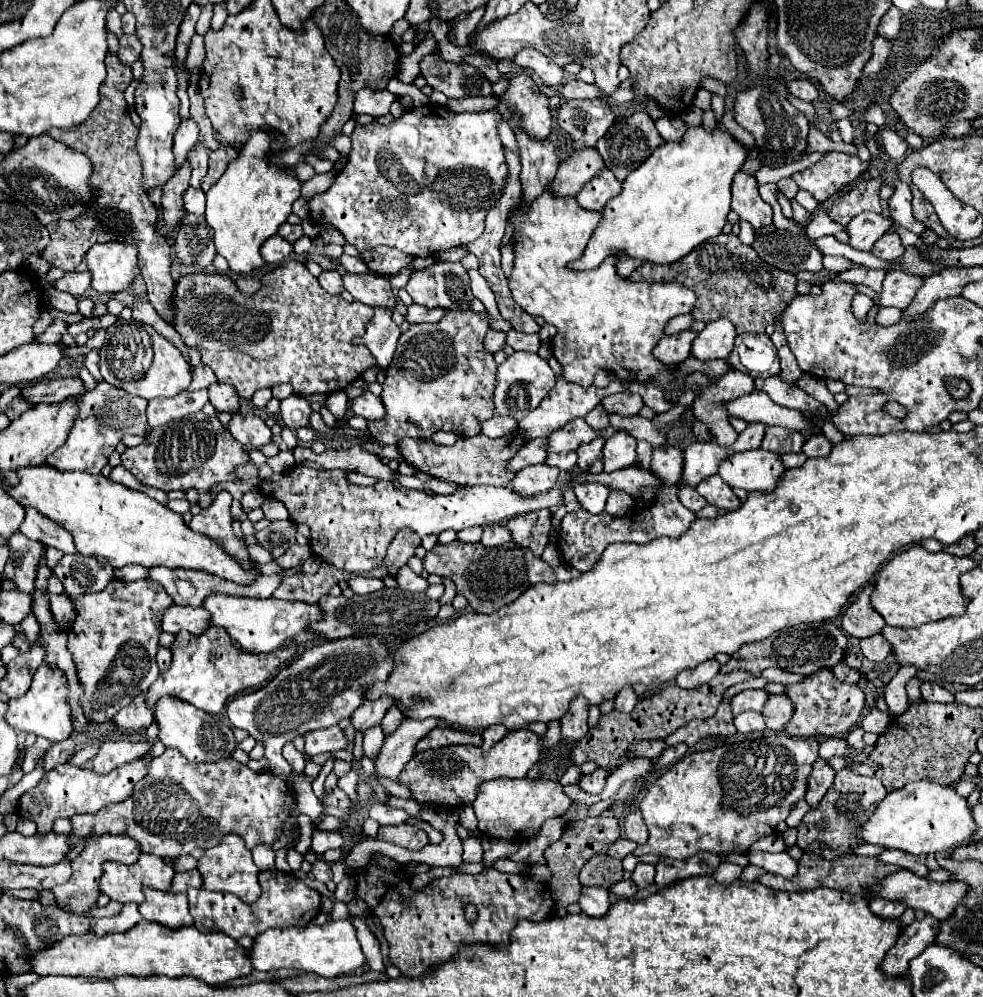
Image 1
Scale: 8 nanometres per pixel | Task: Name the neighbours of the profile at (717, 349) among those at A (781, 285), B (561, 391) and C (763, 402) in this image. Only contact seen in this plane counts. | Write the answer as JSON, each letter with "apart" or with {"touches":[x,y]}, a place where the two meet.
{"A":{"touches":[729,319]},"B":"apart","C":"apart"}

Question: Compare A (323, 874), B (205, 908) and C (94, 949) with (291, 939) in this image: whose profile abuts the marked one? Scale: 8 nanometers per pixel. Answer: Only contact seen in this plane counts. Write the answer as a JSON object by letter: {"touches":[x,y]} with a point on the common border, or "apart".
{"A":"apart","B":{"touches":[283,927]},"C":{"touches":[251,962]}}

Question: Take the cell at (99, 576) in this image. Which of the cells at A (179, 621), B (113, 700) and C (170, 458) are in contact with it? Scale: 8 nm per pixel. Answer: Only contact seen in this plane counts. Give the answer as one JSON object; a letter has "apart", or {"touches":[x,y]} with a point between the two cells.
{"A":"apart","B":{"touches":[93,592]},"C":"apart"}

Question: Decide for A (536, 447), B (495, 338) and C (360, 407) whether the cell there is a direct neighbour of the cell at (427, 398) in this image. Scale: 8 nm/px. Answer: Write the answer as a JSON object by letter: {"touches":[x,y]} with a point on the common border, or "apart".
{"A":"apart","B":{"touches":[483,342]},"C":{"touches":[385,411]}}

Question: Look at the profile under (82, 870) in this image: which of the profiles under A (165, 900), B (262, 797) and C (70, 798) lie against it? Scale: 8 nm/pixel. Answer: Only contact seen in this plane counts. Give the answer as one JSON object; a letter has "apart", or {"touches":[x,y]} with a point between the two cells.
{"A":"apart","B":{"touches":[119,834]},"C":"apart"}

